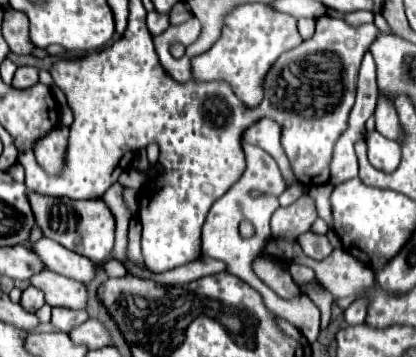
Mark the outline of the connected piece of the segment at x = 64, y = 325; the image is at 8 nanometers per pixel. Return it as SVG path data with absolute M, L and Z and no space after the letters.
M52 308L52 326L60 332L70 332L74 326L82 324L88 320L86 312L70 310L70 308Z

